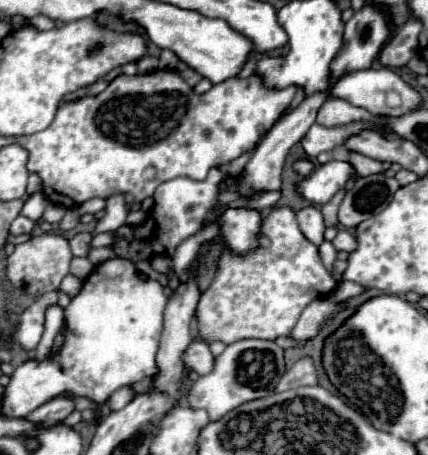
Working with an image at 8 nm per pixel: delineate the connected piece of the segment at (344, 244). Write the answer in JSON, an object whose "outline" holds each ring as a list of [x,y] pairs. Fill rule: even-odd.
{"outline":[[[340,231],[340,233],[334,237],[332,245],[334,245],[338,251],[354,251],[356,239],[354,239],[348,231]]]}

